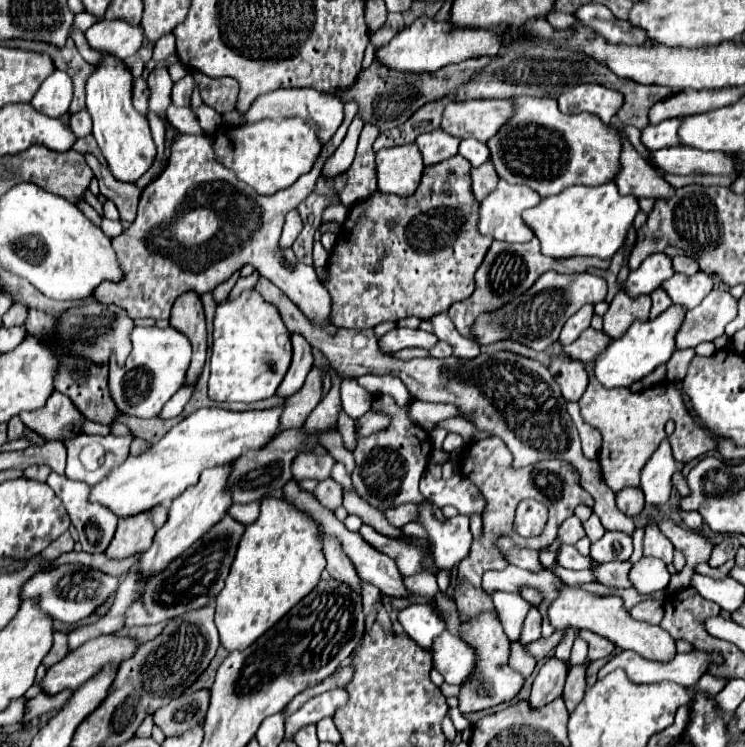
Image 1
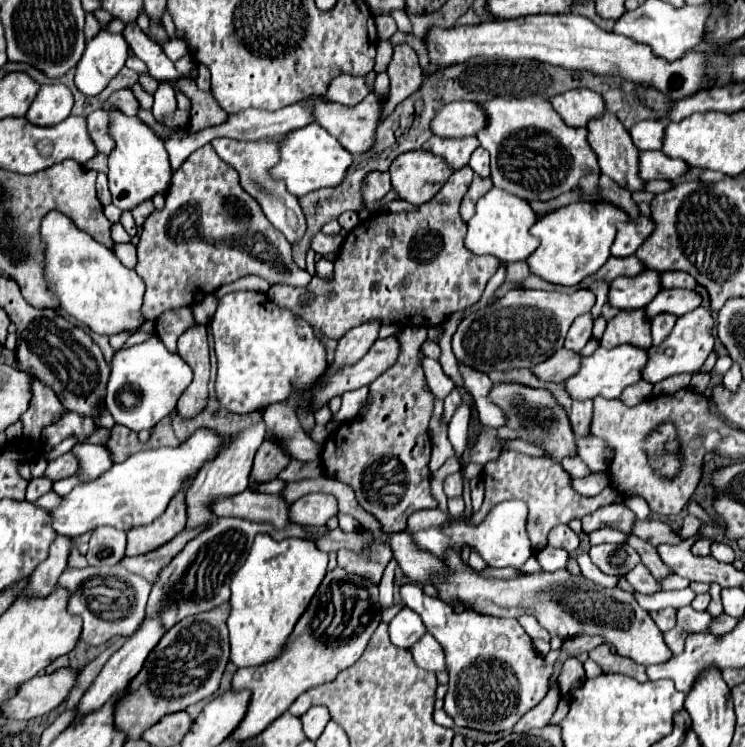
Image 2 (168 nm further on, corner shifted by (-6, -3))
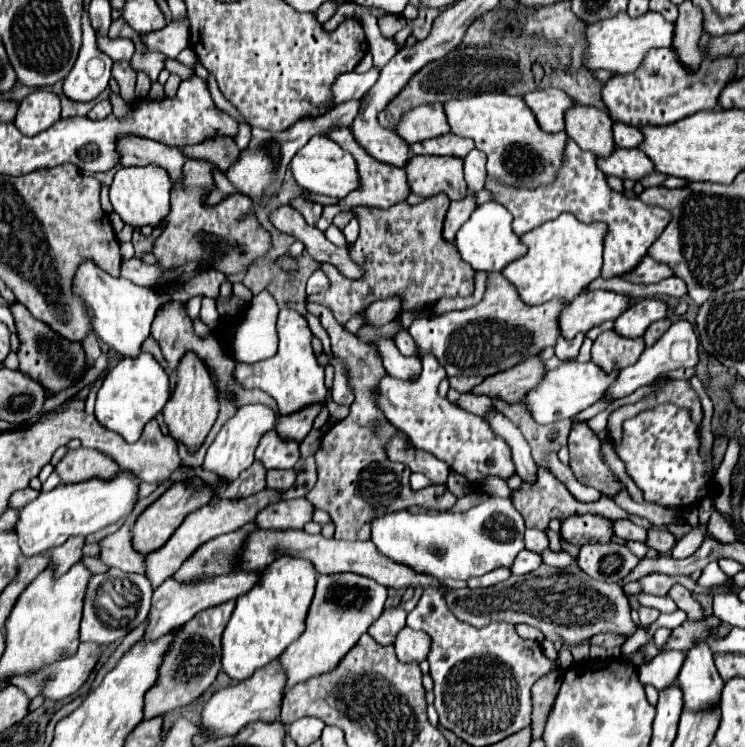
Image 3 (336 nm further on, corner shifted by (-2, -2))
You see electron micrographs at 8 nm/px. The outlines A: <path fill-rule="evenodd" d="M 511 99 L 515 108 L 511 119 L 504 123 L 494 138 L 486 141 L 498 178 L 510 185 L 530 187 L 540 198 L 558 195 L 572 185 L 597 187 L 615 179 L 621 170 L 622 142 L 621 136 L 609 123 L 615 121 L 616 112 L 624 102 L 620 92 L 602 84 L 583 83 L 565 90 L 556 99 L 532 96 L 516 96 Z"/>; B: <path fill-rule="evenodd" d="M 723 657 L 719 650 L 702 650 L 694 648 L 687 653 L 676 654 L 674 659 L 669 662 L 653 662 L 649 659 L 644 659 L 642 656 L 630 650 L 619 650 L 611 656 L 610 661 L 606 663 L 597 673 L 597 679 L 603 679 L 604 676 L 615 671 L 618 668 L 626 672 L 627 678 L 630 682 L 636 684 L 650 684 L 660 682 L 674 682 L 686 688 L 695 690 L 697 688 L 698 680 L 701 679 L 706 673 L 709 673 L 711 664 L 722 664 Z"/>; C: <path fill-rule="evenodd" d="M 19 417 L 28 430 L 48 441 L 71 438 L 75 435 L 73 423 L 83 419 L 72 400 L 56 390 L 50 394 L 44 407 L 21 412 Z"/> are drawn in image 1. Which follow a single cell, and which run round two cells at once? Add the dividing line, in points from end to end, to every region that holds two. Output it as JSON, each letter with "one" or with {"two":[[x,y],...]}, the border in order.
{"A":{"two":[[556,99],[557,106],[565,113],[590,112],[608,125]]},"B":"one","C":"one"}

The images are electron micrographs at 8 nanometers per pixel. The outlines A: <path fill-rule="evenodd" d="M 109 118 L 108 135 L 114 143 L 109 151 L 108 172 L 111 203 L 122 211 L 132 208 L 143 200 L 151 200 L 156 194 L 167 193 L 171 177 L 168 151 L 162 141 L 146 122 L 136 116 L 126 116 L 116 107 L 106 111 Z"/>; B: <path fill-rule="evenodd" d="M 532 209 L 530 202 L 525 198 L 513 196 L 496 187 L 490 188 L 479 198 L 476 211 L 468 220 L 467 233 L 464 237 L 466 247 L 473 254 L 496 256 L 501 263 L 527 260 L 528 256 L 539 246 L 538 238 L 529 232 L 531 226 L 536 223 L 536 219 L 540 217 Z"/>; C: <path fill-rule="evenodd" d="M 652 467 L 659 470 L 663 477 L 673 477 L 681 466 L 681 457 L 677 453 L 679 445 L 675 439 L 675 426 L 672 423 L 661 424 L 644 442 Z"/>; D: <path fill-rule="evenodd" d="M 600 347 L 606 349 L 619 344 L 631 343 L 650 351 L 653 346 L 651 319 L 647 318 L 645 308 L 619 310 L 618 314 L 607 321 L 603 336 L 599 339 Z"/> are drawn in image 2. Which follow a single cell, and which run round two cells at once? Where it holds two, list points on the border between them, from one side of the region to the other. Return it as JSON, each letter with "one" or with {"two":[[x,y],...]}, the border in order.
{"A":"one","B":"one","C":"one","D":"one"}

